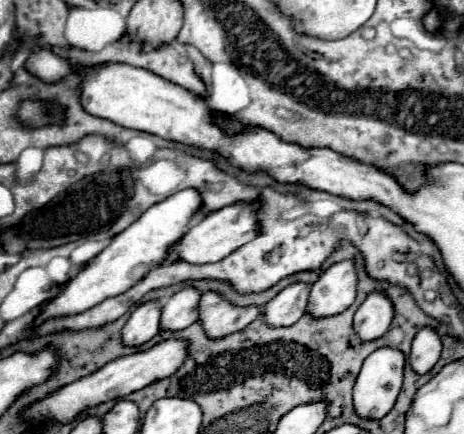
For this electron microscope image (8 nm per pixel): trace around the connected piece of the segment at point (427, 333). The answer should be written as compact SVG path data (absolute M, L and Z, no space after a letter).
M423 328L417 332L411 344L411 354L409 354L409 364L417 374L429 372L441 354L441 340L439 334L431 328Z

